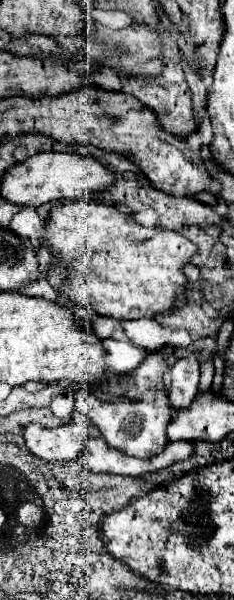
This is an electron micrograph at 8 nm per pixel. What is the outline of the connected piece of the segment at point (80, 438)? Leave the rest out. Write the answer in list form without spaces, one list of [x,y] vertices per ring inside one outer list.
[[[69,421],[61,427],[47,429],[39,423],[25,429],[27,449],[43,461],[71,461],[77,459],[87,439],[87,425],[83,421]]]

